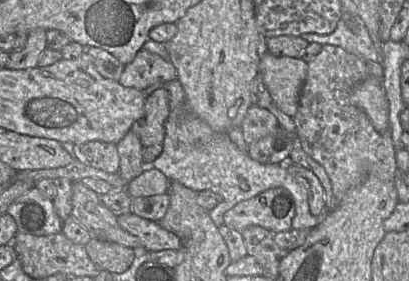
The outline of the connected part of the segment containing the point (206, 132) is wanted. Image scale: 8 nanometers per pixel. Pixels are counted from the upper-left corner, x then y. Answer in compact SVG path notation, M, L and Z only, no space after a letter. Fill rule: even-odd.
M179 79L159 82L143 92L147 98L156 90L164 88L169 92L169 116L165 123L163 150L151 166L162 172L169 181L178 181L196 192L212 191L221 196L221 201L210 210L209 216L219 228L224 224L224 214L241 201L251 199L269 188L292 196L296 211L292 229L311 230L320 219L313 216L304 189L294 180L285 164L262 164L242 152L231 141L228 133L214 131L187 106L186 95Z

